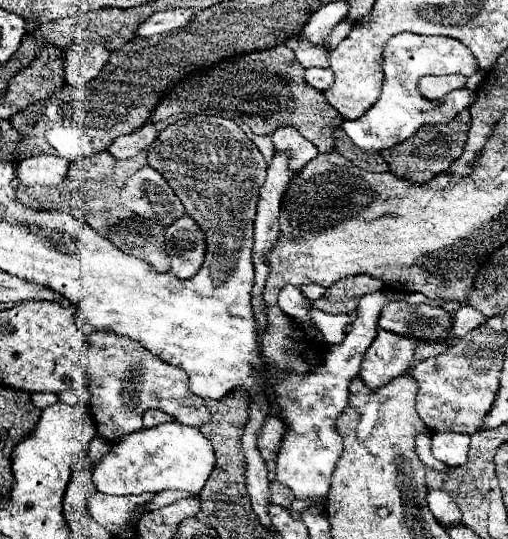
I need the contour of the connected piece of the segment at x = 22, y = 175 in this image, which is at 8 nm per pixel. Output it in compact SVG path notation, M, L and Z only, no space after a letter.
M54 155L30 157L20 161L16 167L16 175L26 187L60 185L60 181L66 179L68 171L70 171L70 161Z

